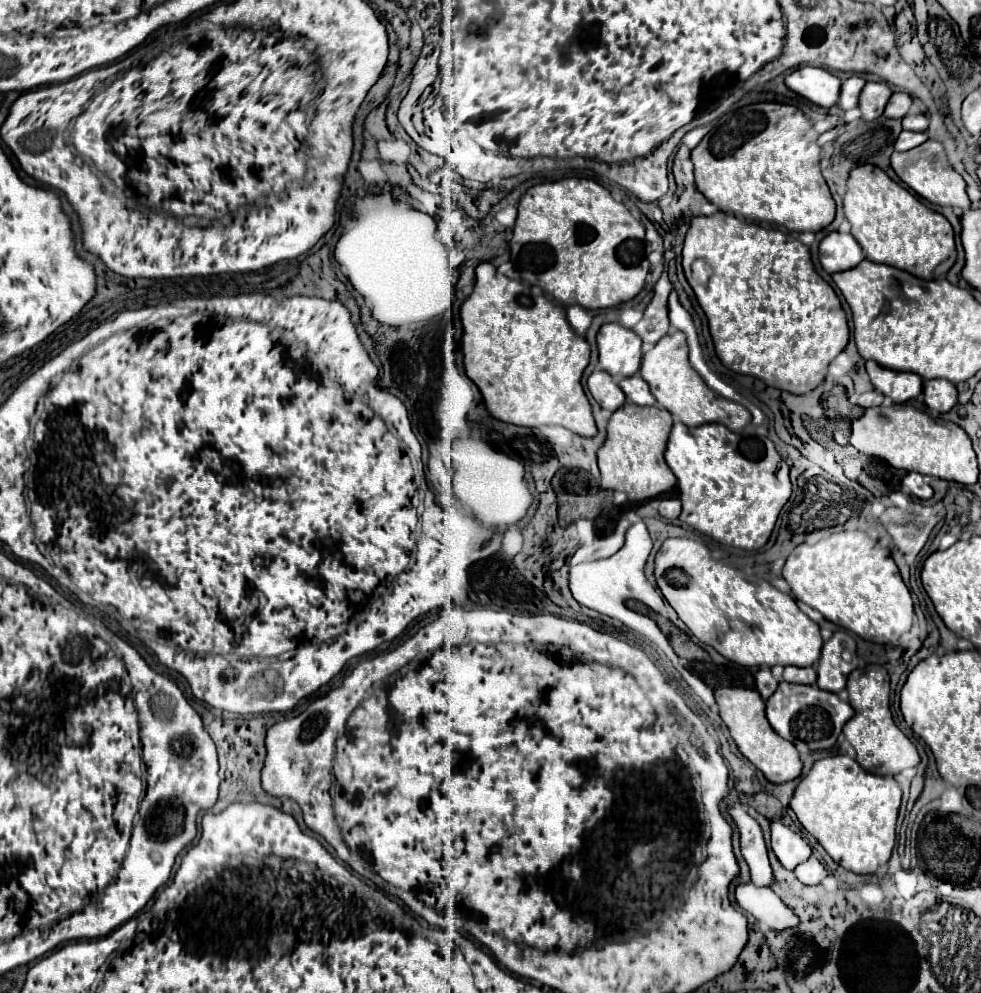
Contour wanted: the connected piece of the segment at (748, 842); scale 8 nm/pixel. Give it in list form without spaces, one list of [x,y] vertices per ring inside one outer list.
[[[734,805],[728,809],[732,819],[736,821],[740,829],[740,847],[742,847],[742,857],[746,859],[750,873],[752,873],[752,883],[758,887],[772,887],[774,883],[774,873],[768,861],[768,851],[764,845],[762,829],[760,825],[746,813],[742,811],[740,805]]]

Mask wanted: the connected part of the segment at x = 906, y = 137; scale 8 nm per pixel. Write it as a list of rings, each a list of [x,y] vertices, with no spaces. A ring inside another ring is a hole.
[[[902,131],[894,143],[894,149],[896,151],[908,151],[908,149],[914,149],[918,145],[922,145],[924,141],[928,139],[928,131],[920,131],[920,133],[914,133],[914,131]]]

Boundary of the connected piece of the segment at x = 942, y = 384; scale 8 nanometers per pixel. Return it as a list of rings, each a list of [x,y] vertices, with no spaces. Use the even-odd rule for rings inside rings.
[[[946,379],[924,381],[924,403],[936,413],[946,413],[956,405],[956,387]]]

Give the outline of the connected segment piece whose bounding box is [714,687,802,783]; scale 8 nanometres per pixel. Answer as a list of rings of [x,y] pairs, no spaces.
[[[720,687],[714,691],[716,703],[720,707],[720,717],[728,725],[732,739],[736,741],[740,753],[750,759],[768,781],[772,783],[786,783],[798,779],[802,775],[802,761],[798,757],[798,749],[778,737],[770,723],[766,721],[766,703],[762,701],[760,693],[754,689],[736,689],[736,687]]]

